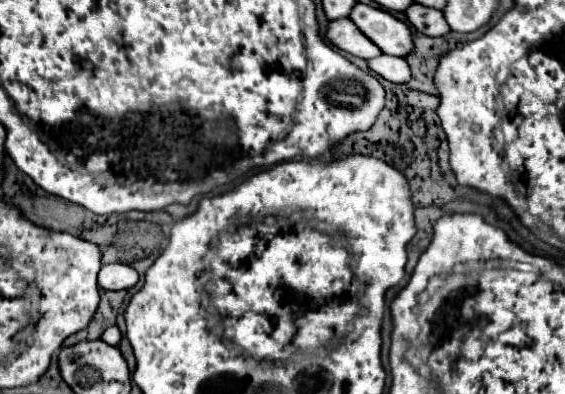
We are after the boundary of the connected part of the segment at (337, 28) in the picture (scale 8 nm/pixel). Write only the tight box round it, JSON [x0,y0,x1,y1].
[325,18,381,60]

